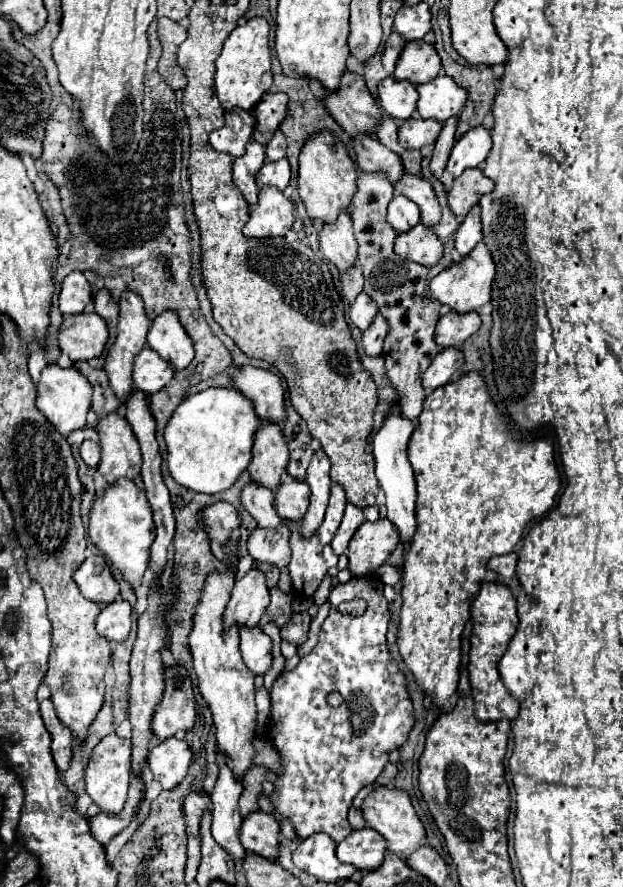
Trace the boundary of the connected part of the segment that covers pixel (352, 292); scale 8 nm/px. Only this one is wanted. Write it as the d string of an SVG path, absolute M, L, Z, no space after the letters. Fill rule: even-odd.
M358 265L342 275L342 289L344 289L348 303L352 303L362 293L362 285L364 285L364 277L362 277L362 269Z

